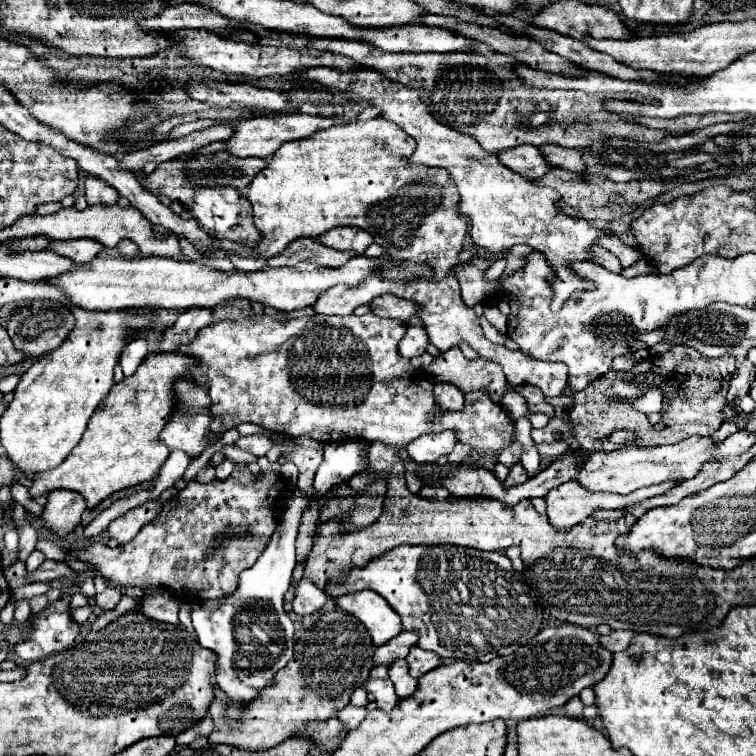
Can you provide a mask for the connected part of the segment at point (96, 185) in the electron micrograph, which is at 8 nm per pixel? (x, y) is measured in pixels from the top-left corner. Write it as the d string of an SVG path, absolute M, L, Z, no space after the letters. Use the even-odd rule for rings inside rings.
M96 176L86 178L84 190L86 190L86 202L88 204L98 204L98 202L114 204L118 200L118 192L110 184L106 184L104 180L100 180Z

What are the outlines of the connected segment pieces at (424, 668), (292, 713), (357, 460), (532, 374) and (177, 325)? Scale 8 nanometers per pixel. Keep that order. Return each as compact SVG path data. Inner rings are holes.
M414 646L406 658L406 664L408 664L408 670L414 678L420 678L424 676L426 672L438 668L444 660L440 656L436 656L436 652L432 650L422 650L418 646Z
M342 610L324 612L298 638L292 660L286 664L286 668L282 668L276 674L276 684L272 684L272 688L266 688L262 692L260 700L254 700L252 706L244 708L246 710L246 720L232 722L226 716L224 694L222 694L222 700L212 700L210 714L212 714L212 720L214 720L214 730L208 736L208 740L212 744L230 744L230 746L244 748L244 750L266 750L266 748L272 748L272 746L284 742L286 738L292 738L292 736L300 734L304 730L304 726L312 720L328 720L332 716L336 716L336 712L342 710L350 702L352 692L356 688L360 688L362 682L366 682L370 678L370 670L374 666L374 650L376 650L376 646L374 646L368 630L364 628L364 624L360 620L356 620L352 614L346 614Z
M348 440L340 444L328 444L324 448L324 460L316 468L314 492L328 494L336 484L348 482L364 462L364 442Z
M374 118L366 122L348 122L348 124L334 124L326 130L318 130L316 136L304 138L304 140L294 140L288 144L282 144L280 150L272 156L268 166L258 172L258 176L252 180L248 186L248 200L254 206L254 224L262 232L260 246L256 250L250 250L240 244L232 244L229 240L218 240L212 247L195 246L195 248L205 254L211 248L223 248L224 250L234 250L240 256L276 256L280 254L292 240L296 238L318 238L330 228L336 226L358 226L366 232L370 232L376 238L376 244L386 248L388 260L394 264L402 262L414 262L414 264L428 264L432 268L432 278L414 278L414 280L388 280L382 276L370 276L362 284L350 288L344 284L332 286L332 290L322 292L312 308L316 314L336 314L336 316L348 316L354 312L356 306L368 304L372 298L380 294L394 294L404 300L412 300L416 306L420 306L418 318L428 330L430 342L440 350L446 352L450 348L460 346L466 342L472 350L478 352L478 356L486 360L494 360L496 364L502 366L508 382L512 386L520 386L522 382L528 382L532 386L538 386L544 396L560 396L562 390L568 386L568 368L562 362L542 362L524 356L522 352L512 352L506 346L496 346L490 340L484 338L482 326L478 322L478 316L474 314L472 308L468 308L462 302L460 296L460 286L454 274L454 266L460 264L458 254L464 248L464 240L468 234L468 216L458 212L460 204L460 192L456 184L452 182L448 170L444 168L428 168L422 164L410 164L408 158L416 150L414 138L410 138L404 130L400 130L394 122L384 120L384 118ZM396 244L408 244L404 252L396 248Z
M208 308L182 312L178 320L164 330L158 352L174 352L180 348L180 344L190 344L200 328L208 324L212 324L212 310Z

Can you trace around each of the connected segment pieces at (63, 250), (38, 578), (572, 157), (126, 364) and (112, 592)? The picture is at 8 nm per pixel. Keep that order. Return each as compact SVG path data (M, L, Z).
M78 238L78 240L60 240L60 242L54 242L50 250L56 250L60 256L68 256L70 260L90 262L90 260L94 260L104 250L104 246L98 240Z
M44 560L40 568L36 568L34 572L28 572L28 582L48 582L48 580L58 580L58 578L76 580L78 574L72 568L68 568L68 564L54 562L54 560Z
M546 144L546 146L540 146L540 152L556 168L572 170L572 172L584 172L586 170L586 164L582 160L582 150L570 150L570 148Z
M134 338L120 354L120 366L124 376L132 376L140 362L148 356L148 342L144 338Z
M108 588L108 590L104 590L102 594L96 594L96 596L94 596L94 602L96 602L96 606L102 608L102 610L112 610L112 608L116 608L116 604L120 602L120 598L122 598L122 590L118 590L118 588Z

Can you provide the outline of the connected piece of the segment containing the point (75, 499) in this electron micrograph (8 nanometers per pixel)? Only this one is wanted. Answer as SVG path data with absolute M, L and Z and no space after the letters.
M56 490L48 494L48 504L42 514L42 522L50 528L60 540L66 540L74 526L80 524L80 516L86 510L84 498L76 492Z

